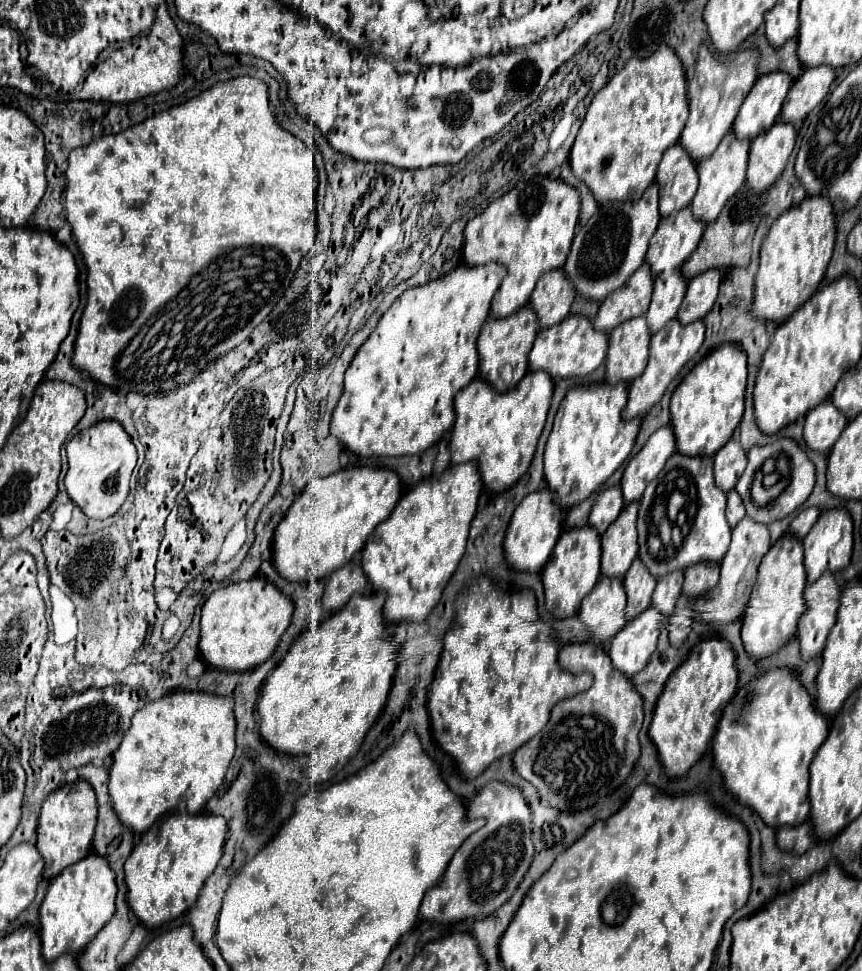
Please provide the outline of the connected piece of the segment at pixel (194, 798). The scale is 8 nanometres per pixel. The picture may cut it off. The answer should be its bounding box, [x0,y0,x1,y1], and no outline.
[109,690,235,834]

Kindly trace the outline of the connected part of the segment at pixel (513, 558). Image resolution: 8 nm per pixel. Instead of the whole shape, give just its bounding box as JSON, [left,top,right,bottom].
[503,490,561,572]

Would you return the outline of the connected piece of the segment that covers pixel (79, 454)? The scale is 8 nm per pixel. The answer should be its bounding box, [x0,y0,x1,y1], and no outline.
[65,420,137,520]

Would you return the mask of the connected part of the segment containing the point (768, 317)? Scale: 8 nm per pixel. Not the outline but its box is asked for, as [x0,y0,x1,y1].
[753,196,835,324]

